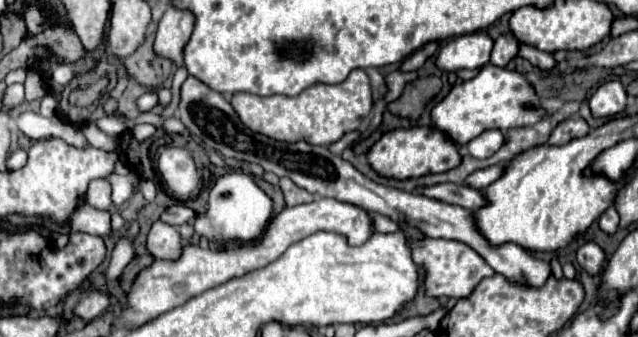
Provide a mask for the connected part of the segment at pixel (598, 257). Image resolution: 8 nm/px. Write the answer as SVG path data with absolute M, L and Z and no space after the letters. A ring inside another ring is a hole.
M588 241L588 243L584 243L582 247L578 247L578 251L576 251L576 261L578 261L578 265L580 265L582 269L586 269L590 275L596 275L596 273L602 271L606 257L604 257L604 251L602 251L594 241Z

